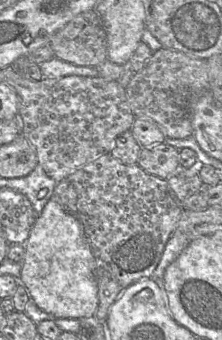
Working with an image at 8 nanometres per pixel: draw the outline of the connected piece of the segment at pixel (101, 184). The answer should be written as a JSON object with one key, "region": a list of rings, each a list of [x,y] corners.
{"region":[[[110,153],[95,158],[57,182],[51,198],[81,223],[95,259],[98,282],[98,307],[95,316],[105,320],[113,303],[128,286],[153,276],[165,246],[181,218],[182,205],[174,196],[166,179],[147,173],[137,163],[126,165]]]}

